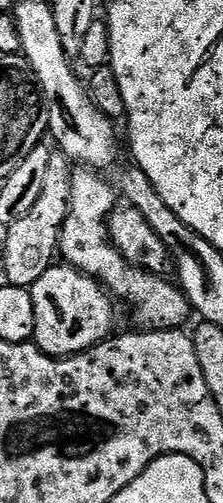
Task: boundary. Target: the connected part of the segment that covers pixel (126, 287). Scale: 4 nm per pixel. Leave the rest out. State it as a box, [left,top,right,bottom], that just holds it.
[58,167,193,329]

